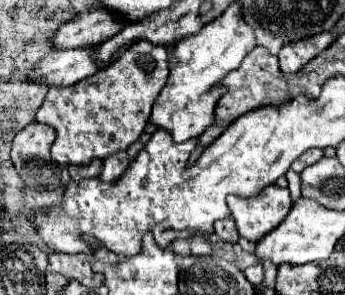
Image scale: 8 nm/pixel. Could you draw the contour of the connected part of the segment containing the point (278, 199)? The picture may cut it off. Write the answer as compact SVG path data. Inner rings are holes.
M270 185L259 195L247 198L229 195L227 205L239 235L257 243L287 217L293 203L288 188Z

